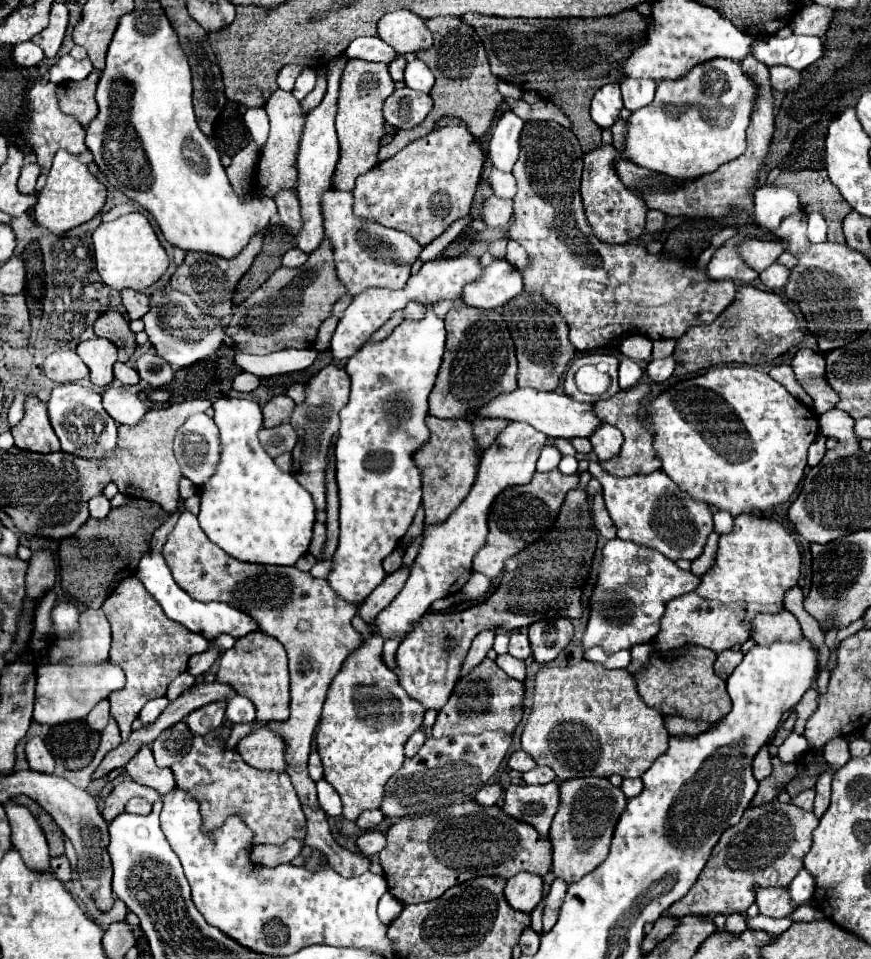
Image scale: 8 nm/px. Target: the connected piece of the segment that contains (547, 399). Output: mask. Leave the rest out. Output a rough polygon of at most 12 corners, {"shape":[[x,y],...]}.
{"shape":[[516,389],[476,415],[524,421],[550,439],[590,437],[604,421],[562,391]]}

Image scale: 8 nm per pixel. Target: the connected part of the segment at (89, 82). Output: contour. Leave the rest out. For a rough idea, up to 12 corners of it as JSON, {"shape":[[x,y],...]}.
{"shape":[[98,71],[58,85],[60,109],[88,127],[98,113]]}

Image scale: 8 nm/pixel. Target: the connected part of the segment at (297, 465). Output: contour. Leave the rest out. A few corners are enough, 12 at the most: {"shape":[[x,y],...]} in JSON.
{"shape":[[330,363],[306,383],[290,419],[292,475],[326,509],[326,451],[348,403]]}

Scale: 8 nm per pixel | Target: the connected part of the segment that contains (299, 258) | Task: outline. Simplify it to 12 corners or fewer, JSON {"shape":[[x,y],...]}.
{"shape":[[290,249],[282,257],[284,267],[304,265],[308,255],[300,249]]}

